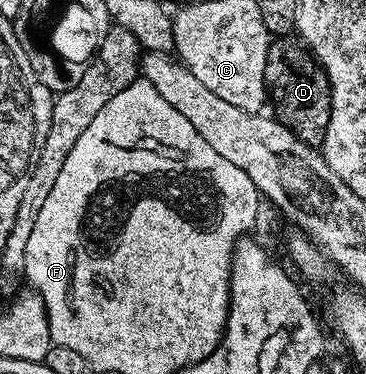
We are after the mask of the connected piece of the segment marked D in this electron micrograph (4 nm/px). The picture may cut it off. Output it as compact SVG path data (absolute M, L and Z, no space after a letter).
M298 36L276 37L272 40L267 56L267 84L279 96L278 120L288 125L306 145L322 146L329 119L331 118L331 84L325 71L319 68L318 61L311 55L311 50L299 40Z

